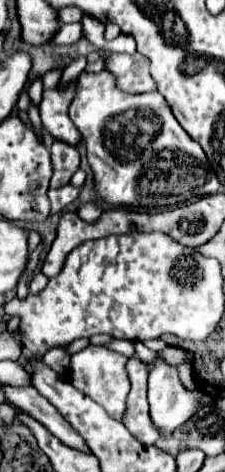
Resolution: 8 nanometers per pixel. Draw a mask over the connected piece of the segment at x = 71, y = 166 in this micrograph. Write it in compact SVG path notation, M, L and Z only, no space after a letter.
M55 140L51 146L51 158L53 158L51 188L61 188L63 184L69 184L71 176L77 172L79 152L77 152L77 148Z

